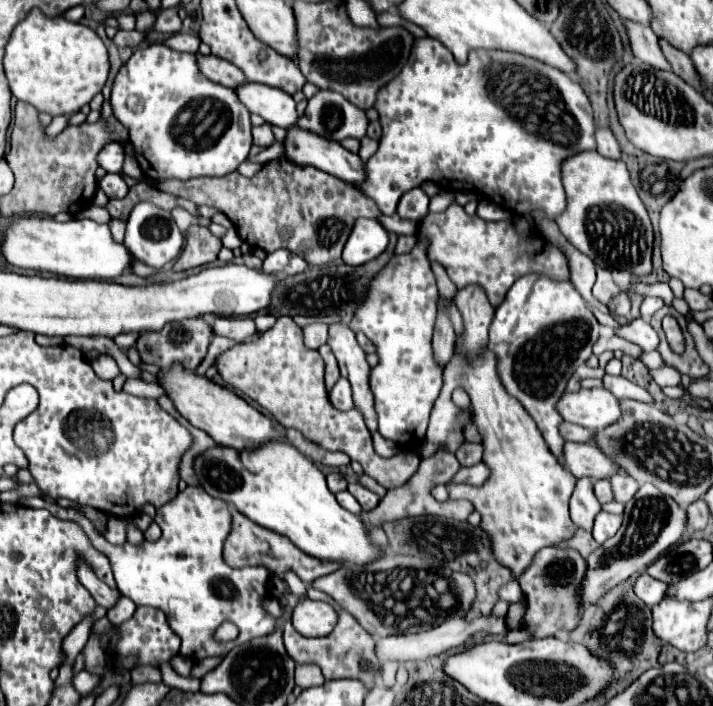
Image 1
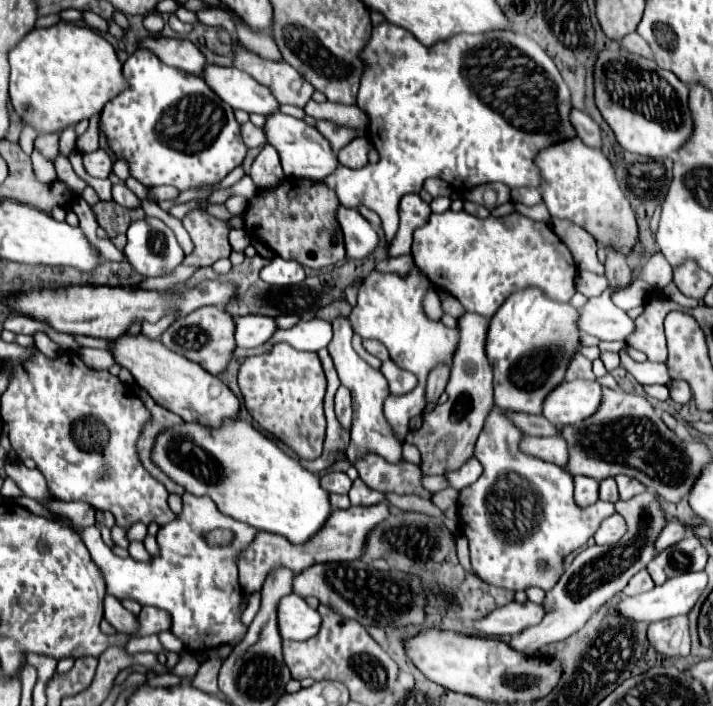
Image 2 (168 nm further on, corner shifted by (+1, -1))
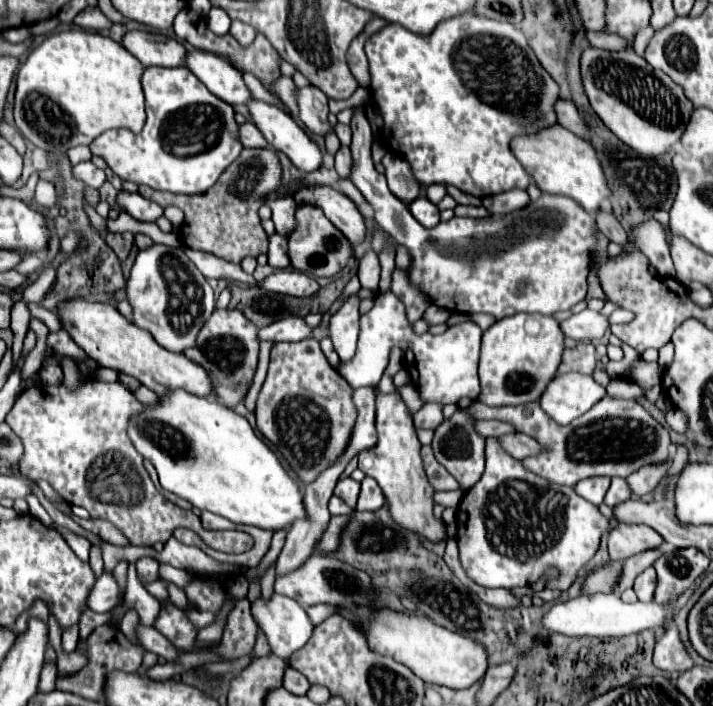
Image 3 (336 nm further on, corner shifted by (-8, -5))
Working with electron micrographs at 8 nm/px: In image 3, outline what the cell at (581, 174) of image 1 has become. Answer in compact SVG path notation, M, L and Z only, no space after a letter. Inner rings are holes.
M552 125L536 133L514 137L512 153L522 163L522 167L534 179L534 183L538 185L542 193L556 193L556 195L572 197L590 215L596 215L596 211L602 205L606 205L610 197L610 189L604 181L604 171L600 169L596 151L592 149L592 145L588 145L588 141L570 133L568 129L562 129L560 125Z

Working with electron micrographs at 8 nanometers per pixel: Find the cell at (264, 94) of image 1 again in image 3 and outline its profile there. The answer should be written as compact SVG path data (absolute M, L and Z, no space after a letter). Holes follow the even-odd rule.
M188 51L184 57L184 67L188 67L216 97L230 105L246 105L246 101L252 97L242 81L242 73L218 55Z

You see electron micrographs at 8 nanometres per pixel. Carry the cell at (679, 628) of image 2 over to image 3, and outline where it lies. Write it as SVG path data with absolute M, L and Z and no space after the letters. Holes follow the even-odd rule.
M670 625L666 629L666 633L656 641L656 651L654 651L654 665L662 671L668 673L684 673L686 669L690 669L694 663L690 659L690 655L686 653L678 629L674 625Z

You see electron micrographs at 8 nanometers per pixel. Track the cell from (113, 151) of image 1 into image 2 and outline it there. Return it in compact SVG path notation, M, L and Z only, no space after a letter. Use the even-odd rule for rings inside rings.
M97 149L93 153L83 155L83 167L91 177L101 177L107 179L109 173L113 171L113 159L105 149Z

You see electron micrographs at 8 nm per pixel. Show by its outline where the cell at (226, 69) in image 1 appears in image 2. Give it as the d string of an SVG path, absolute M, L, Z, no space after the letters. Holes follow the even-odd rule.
M151 37L141 43L143 47L151 49L155 55L159 55L167 65L179 67L191 75L203 75L205 67L209 65L201 49L191 43L189 39L179 37Z

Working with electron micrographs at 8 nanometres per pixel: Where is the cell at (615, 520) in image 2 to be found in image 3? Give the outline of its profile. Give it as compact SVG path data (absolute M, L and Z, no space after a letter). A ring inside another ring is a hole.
M616 525L608 537L608 551L612 561L624 561L636 553L658 549L664 539L648 525Z

